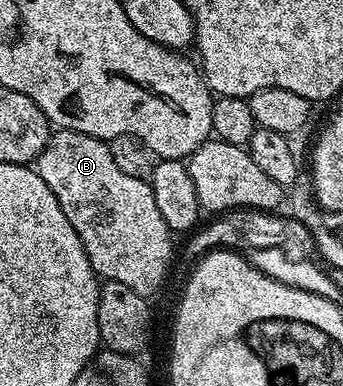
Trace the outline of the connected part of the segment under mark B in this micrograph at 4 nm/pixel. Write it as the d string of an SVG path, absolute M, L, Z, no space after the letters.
M61 128L49 135L48 145L34 162L34 170L42 182L50 186L54 198L58 198L58 206L62 206L62 214L70 218L70 226L74 226L78 238L82 238L82 246L97 277L122 282L122 286L130 286L134 294L143 296L159 284L168 263L169 243L174 234L158 211L151 183L145 177L143 180L140 176L131 176L126 169L120 168L108 148L111 147L98 138Z

